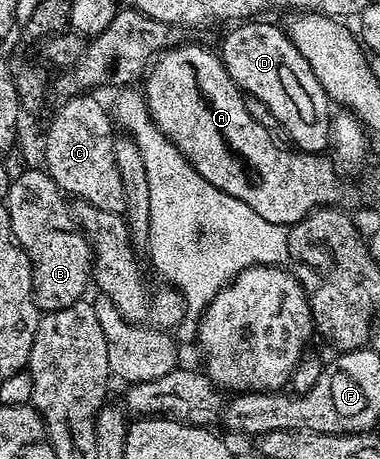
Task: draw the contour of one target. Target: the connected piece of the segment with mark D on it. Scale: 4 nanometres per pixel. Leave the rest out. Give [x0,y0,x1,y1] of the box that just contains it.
[220,19,332,154]

